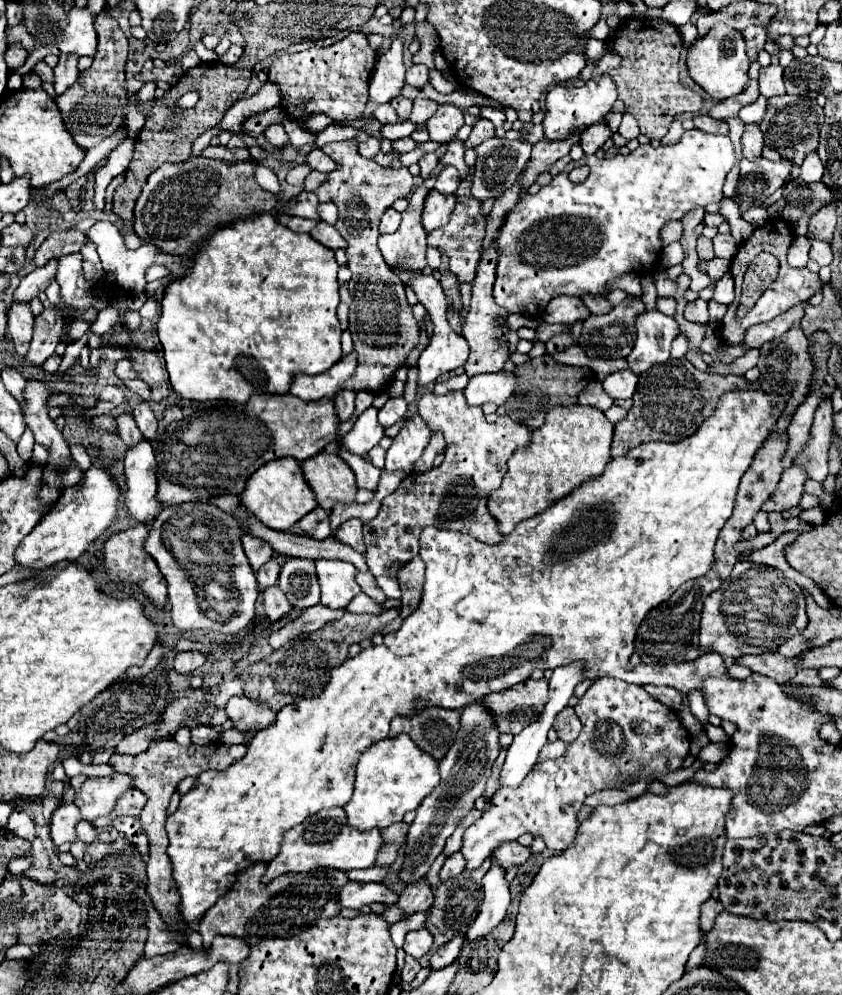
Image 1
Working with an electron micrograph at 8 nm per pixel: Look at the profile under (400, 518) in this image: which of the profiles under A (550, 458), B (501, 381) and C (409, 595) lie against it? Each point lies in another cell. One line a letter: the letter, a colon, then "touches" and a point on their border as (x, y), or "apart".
A: touches (500, 485)
B: touches (467, 402)
C: touches (405, 565)

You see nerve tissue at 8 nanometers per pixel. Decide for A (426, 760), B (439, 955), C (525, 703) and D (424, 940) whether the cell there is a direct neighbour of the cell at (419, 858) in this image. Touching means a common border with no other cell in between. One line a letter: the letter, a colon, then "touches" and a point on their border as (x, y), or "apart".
A: touches (433, 788)
B: apart
C: touches (492, 716)
D: apart

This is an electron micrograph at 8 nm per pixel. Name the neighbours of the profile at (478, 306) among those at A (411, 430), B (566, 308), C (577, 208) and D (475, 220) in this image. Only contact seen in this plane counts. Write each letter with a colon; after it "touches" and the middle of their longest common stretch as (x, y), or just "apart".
A: apart
B: apart
C: touches (494, 281)
D: touches (476, 267)

